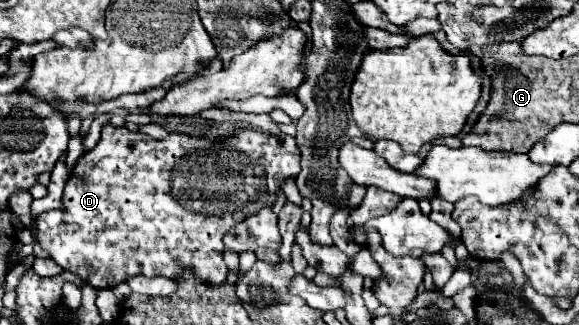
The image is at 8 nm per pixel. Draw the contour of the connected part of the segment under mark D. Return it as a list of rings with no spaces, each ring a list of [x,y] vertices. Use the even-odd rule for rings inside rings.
[[[106,124],[102,128],[102,138],[98,140],[96,148],[84,152],[74,170],[70,172],[70,178],[66,182],[64,194],[62,194],[62,204],[64,210],[48,210],[42,212],[36,218],[36,226],[38,226],[38,242],[44,250],[48,250],[54,258],[54,262],[58,262],[64,270],[70,270],[74,274],[78,274],[84,282],[88,282],[90,286],[104,290],[104,288],[114,288],[120,282],[126,282],[132,276],[146,276],[146,278],[176,278],[178,274],[182,274],[188,266],[194,268],[194,272],[198,274],[198,278],[202,278],[202,282],[208,284],[222,284],[226,280],[228,274],[228,266],[224,264],[222,258],[222,238],[224,234],[238,222],[242,222],[242,218],[248,218],[252,212],[260,210],[262,206],[272,206],[276,200],[276,190],[284,184],[284,180],[288,176],[298,176],[300,170],[300,150],[296,146],[296,140],[292,136],[280,134],[280,136],[272,136],[272,134],[264,134],[264,132],[252,132],[252,130],[238,130],[234,138],[226,138],[226,140],[208,140],[208,138],[192,138],[192,136],[182,136],[182,134],[168,134],[164,140],[154,140],[146,134],[140,132],[130,132],[128,128],[114,128],[112,124]]]

